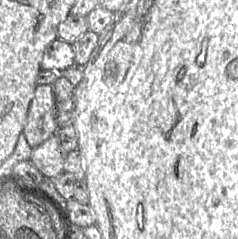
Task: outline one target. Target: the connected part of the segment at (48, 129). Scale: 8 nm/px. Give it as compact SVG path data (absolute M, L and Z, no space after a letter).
M37 85L23 134L29 146L34 149L52 135L56 135L57 130L53 88L51 85Z

